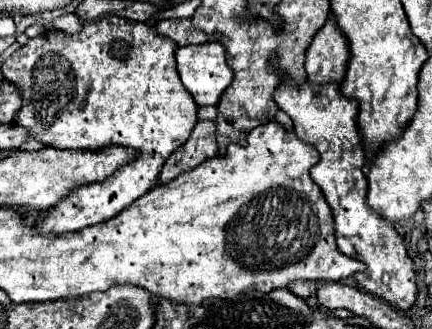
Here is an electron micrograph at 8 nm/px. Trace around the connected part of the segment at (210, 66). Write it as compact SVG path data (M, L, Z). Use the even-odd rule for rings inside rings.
M209 42L209 44L197 44L197 46L183 46L177 48L175 52L177 58L177 70L181 76L183 86L191 92L195 102L199 106L213 106L219 102L221 94L233 80L233 70L227 64L225 58L225 46L219 42Z

